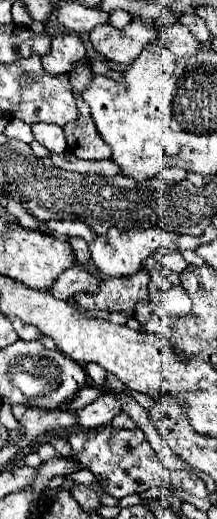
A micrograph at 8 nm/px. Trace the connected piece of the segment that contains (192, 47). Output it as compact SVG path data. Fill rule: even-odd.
M173 24L173 26L163 28L153 42L157 42L157 40L163 40L165 46L179 58L193 56L199 48L199 42L195 40L195 36L181 24Z

